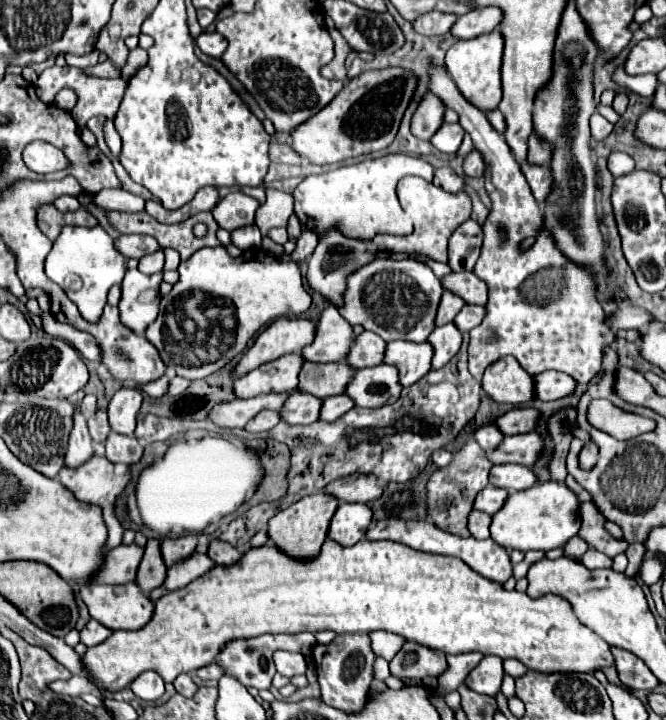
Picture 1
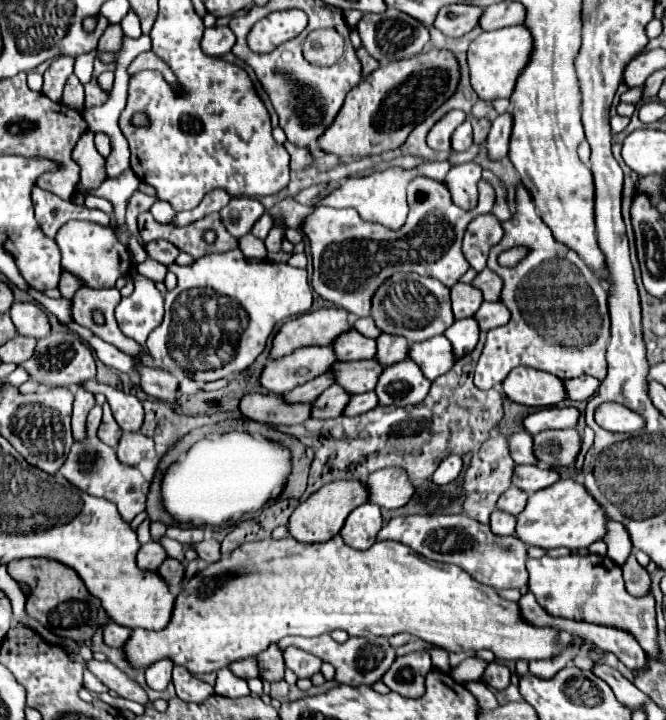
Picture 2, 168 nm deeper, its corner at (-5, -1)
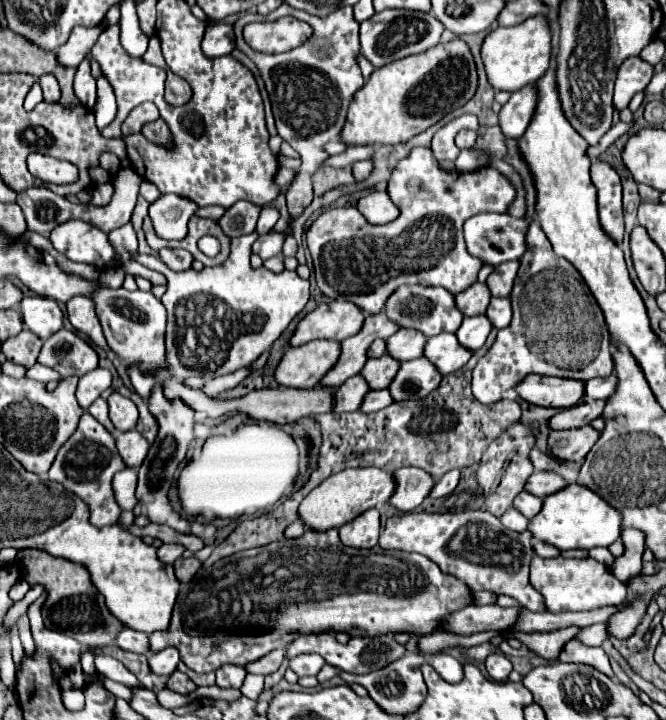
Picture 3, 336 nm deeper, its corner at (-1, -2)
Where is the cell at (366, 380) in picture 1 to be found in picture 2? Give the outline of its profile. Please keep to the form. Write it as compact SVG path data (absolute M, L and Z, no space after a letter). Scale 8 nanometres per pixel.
M402 360L400 364L384 368L384 376L380 376L376 394L380 406L410 406L420 404L428 396L430 386L432 382L422 374L416 362Z

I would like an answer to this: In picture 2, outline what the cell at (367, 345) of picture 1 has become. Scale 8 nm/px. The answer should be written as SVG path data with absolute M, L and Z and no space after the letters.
M380 334L378 336L378 352L376 352L376 358L390 366L390 364L396 364L400 360L408 360L408 352L410 352L410 346L408 342L402 338L402 336L394 336L394 334Z

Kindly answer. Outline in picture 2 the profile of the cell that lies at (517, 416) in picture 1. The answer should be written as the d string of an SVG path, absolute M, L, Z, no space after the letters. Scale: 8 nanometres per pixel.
M550 406L530 414L524 420L524 428L534 436L538 432L552 430L552 428L574 428L578 424L578 418L580 418L580 412L574 406L568 406L568 408Z

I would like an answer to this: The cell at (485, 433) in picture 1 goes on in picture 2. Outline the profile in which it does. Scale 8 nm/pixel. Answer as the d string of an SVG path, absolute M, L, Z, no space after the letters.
M516 432L510 436L510 452L518 464L538 464L532 450L532 436L528 432Z

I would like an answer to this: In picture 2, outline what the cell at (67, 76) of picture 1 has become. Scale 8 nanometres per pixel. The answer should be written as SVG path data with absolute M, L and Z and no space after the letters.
M60 56L60 58L56 58L56 60L50 64L50 68L44 72L44 88L42 88L42 92L44 92L50 100L60 102L64 84L66 84L68 76L73 74L74 62L74 57Z

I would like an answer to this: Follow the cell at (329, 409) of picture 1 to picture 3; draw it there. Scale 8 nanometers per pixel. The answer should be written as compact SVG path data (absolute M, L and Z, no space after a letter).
M368 391L362 405L360 405L360 411L364 413L370 413L370 411L378 411L378 409L384 409L392 403L392 397L388 395L388 391Z

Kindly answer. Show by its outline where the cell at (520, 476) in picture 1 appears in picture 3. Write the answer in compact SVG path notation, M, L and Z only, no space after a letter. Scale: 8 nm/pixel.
M534 471L532 477L526 481L524 489L536 497L548 497L560 489L564 489L568 483L562 475L558 475L556 471Z

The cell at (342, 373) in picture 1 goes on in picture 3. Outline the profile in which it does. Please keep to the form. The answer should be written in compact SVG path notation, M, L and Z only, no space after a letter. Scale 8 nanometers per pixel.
M384 355L380 359L368 359L360 375L364 377L364 381L368 381L370 389L386 389L396 371L398 371L398 361L392 359L390 355Z

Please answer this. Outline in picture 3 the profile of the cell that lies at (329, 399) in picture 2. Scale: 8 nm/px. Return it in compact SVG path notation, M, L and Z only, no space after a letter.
M360 375L350 377L346 383L342 383L336 389L336 405L332 407L332 411L336 413L346 413L346 411L356 411L362 403L362 397L366 395L368 385Z

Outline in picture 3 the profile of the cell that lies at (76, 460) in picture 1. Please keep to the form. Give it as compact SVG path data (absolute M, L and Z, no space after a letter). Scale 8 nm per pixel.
M94 369L84 377L80 377L78 389L76 389L78 405L82 409L88 409L102 395L102 391L110 389L110 383L112 383L112 375L106 369Z

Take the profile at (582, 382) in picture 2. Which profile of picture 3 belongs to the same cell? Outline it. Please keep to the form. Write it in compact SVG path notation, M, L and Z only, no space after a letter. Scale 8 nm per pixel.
M616 375L604 379L588 379L584 383L584 397L588 399L606 399L616 389Z

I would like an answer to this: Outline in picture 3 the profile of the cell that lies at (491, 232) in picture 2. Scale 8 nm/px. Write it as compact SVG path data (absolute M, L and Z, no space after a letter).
M478 213L470 217L464 223L464 239L466 239L468 253L490 267L496 267L508 259L520 259L522 253L526 251L524 235L528 229L526 225L528 221L530 219L516 219L506 213Z

